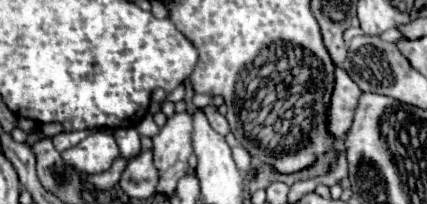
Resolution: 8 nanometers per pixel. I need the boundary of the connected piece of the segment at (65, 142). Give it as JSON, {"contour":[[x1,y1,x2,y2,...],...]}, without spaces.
{"contour":[[96,128,88,129,88,130,83,130,83,131,78,131,78,132,63,132,58,135,55,135,52,137,52,142,55,146,55,148,59,151,62,152,66,149,69,149,79,142,81,142,88,134,92,134,96,132]]}

